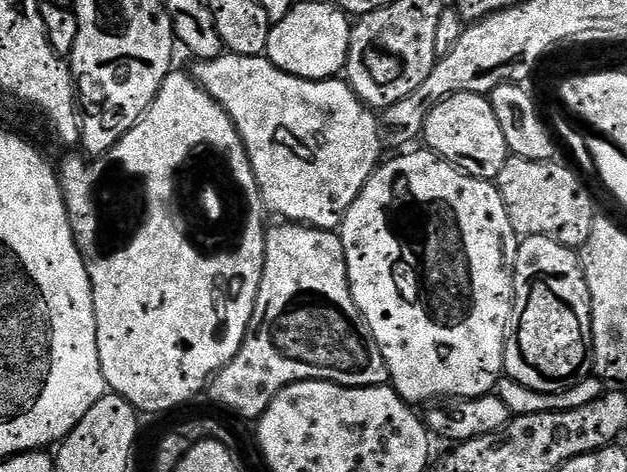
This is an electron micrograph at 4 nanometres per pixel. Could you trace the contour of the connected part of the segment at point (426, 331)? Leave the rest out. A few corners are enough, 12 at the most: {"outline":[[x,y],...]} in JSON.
{"outline":[[386,159],[339,235],[410,405],[505,371],[496,183]]}

